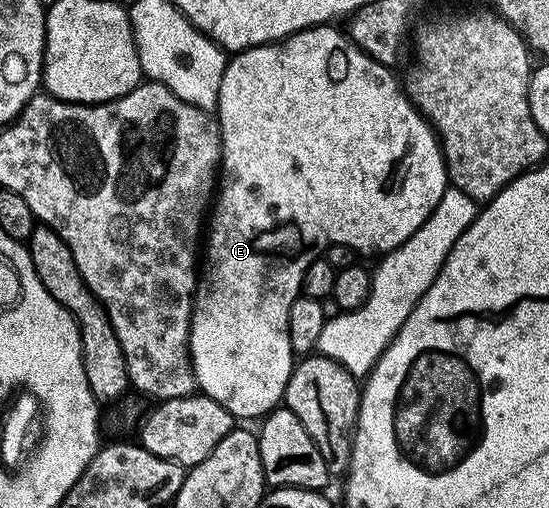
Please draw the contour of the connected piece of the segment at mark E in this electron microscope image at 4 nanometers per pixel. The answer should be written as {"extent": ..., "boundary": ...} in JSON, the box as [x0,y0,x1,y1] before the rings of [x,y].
{"extent":[188,25,450,421],"boundary":[[[332,25],[312,27],[308,31],[290,36],[279,45],[255,47],[233,54],[222,77],[218,108],[220,136],[224,146],[222,186],[210,215],[210,230],[206,235],[206,266],[196,289],[188,348],[192,354],[192,372],[197,388],[204,397],[228,410],[236,421],[263,420],[285,402],[284,394],[287,393],[294,370],[294,352],[290,345],[290,309],[301,298],[306,269],[310,269],[312,262],[328,253],[331,247],[349,247],[360,255],[389,255],[406,245],[406,241],[410,241],[410,237],[414,237],[414,233],[418,233],[418,229],[422,229],[422,225],[430,221],[434,209],[438,209],[438,201],[442,201],[450,186],[448,166],[444,160],[444,150],[440,148],[440,140],[432,124],[408,98],[408,92],[401,80],[399,83],[389,68],[371,59],[343,30],[340,32],[335,31],[336,29]]]}

